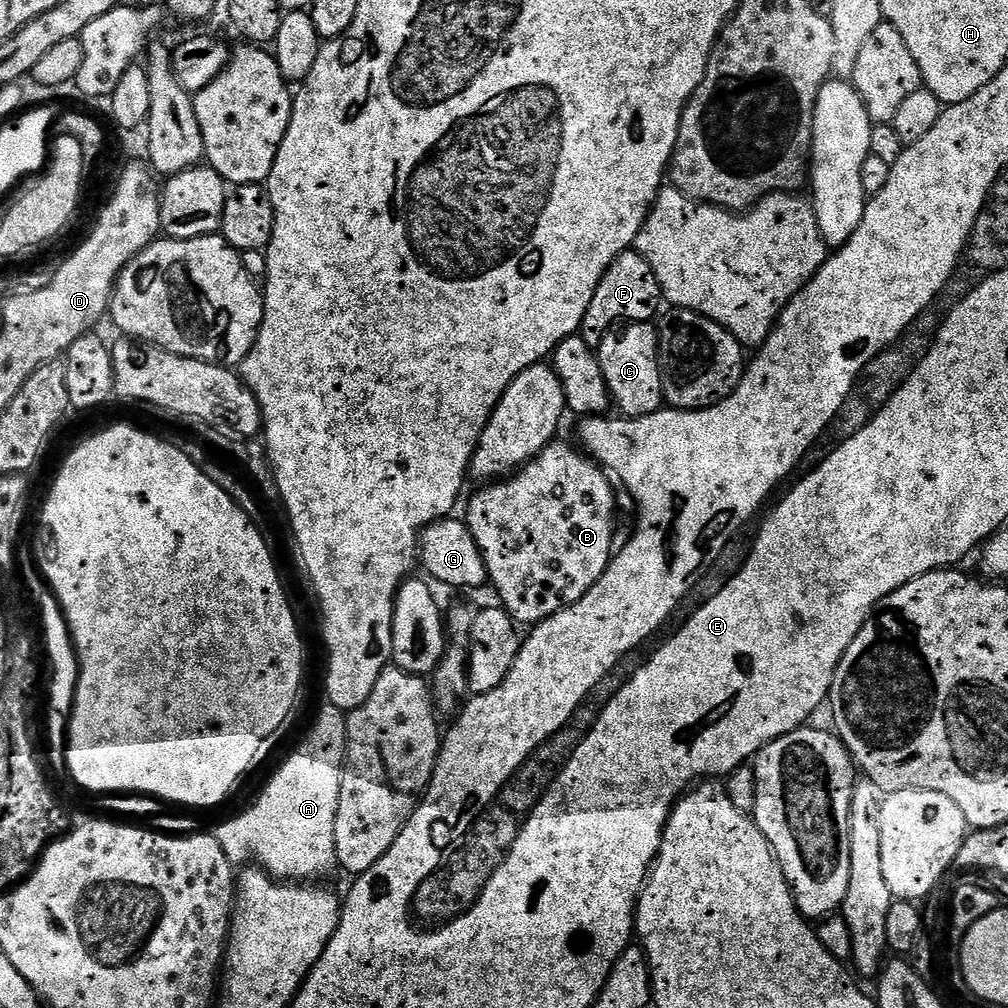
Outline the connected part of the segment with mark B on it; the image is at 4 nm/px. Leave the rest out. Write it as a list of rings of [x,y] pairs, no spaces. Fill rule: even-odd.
[[[553,442],[548,447],[543,448],[536,459],[524,465],[515,474],[509,475],[499,482],[492,482],[487,486],[481,487],[484,489],[468,504],[466,523],[470,534],[474,538],[474,542],[478,546],[478,550],[482,554],[482,558],[486,562],[486,570],[488,571],[491,587],[496,587],[496,592],[500,595],[501,600],[499,600],[499,603],[504,611],[520,626],[524,626],[524,624],[528,624],[527,626],[541,624],[546,618],[558,614],[564,608],[568,608],[574,602],[581,600],[596,585],[598,578],[602,578],[602,574],[608,568],[608,563],[612,561],[614,555],[612,535],[616,532],[616,496],[612,493],[613,481],[609,479],[605,469],[597,464],[595,460],[581,454],[575,447],[572,449],[570,445],[560,443]]]

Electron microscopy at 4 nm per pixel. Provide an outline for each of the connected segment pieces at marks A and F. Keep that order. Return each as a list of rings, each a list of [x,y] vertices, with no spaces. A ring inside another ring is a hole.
[[[325,703],[314,719],[320,723],[312,739],[304,744],[300,755],[284,767],[271,788],[265,792],[259,802],[245,807],[241,816],[228,820],[214,832],[222,846],[226,858],[234,866],[248,866],[255,861],[269,876],[281,882],[312,882],[315,876],[324,876],[331,868],[337,867],[336,847],[334,846],[334,822],[340,805],[340,776],[344,769],[344,757],[347,750],[347,719],[343,708],[335,708]]]
[[[635,250],[623,252],[608,267],[606,274],[602,274],[602,282],[598,282],[598,290],[594,290],[594,298],[590,298],[590,310],[586,310],[586,318],[582,322],[578,335],[584,339],[586,346],[590,346],[594,350],[599,349],[604,335],[615,327],[623,325],[625,322],[646,324],[655,321],[661,311],[661,309],[659,310],[660,304],[662,305],[660,283],[654,274],[654,270],[650,270],[650,262],[646,262],[646,258],[642,258]]]

